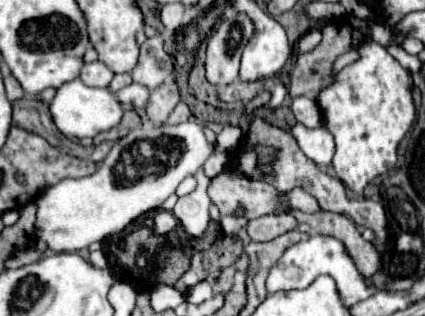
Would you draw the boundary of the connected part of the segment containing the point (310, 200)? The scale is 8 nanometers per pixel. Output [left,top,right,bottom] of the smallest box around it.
[283,189,321,213]

